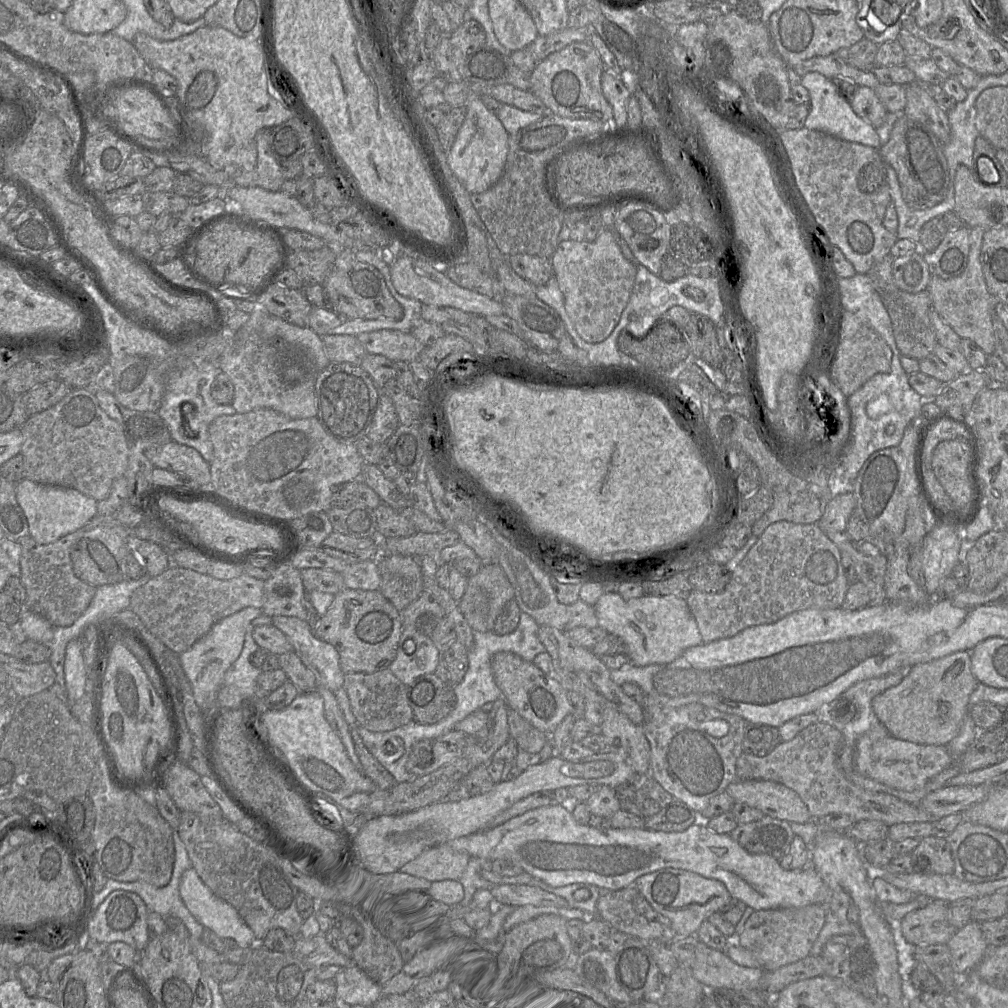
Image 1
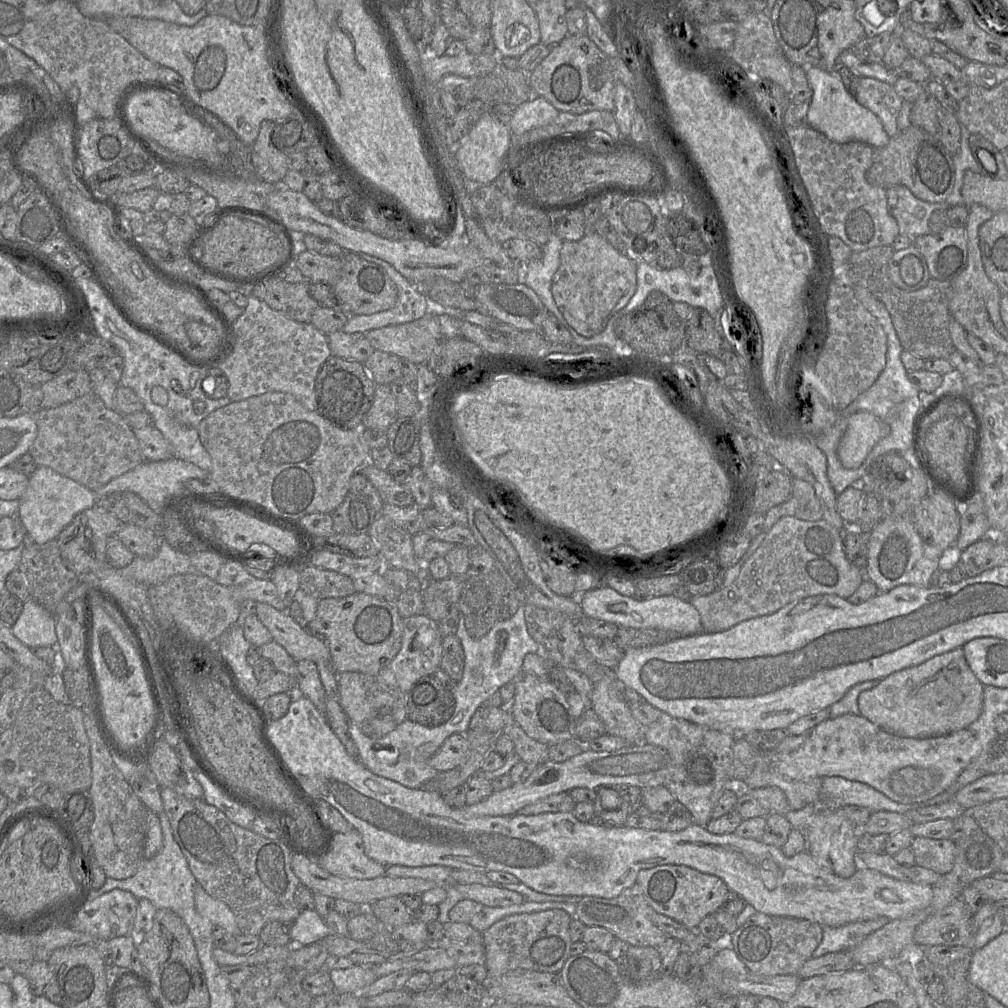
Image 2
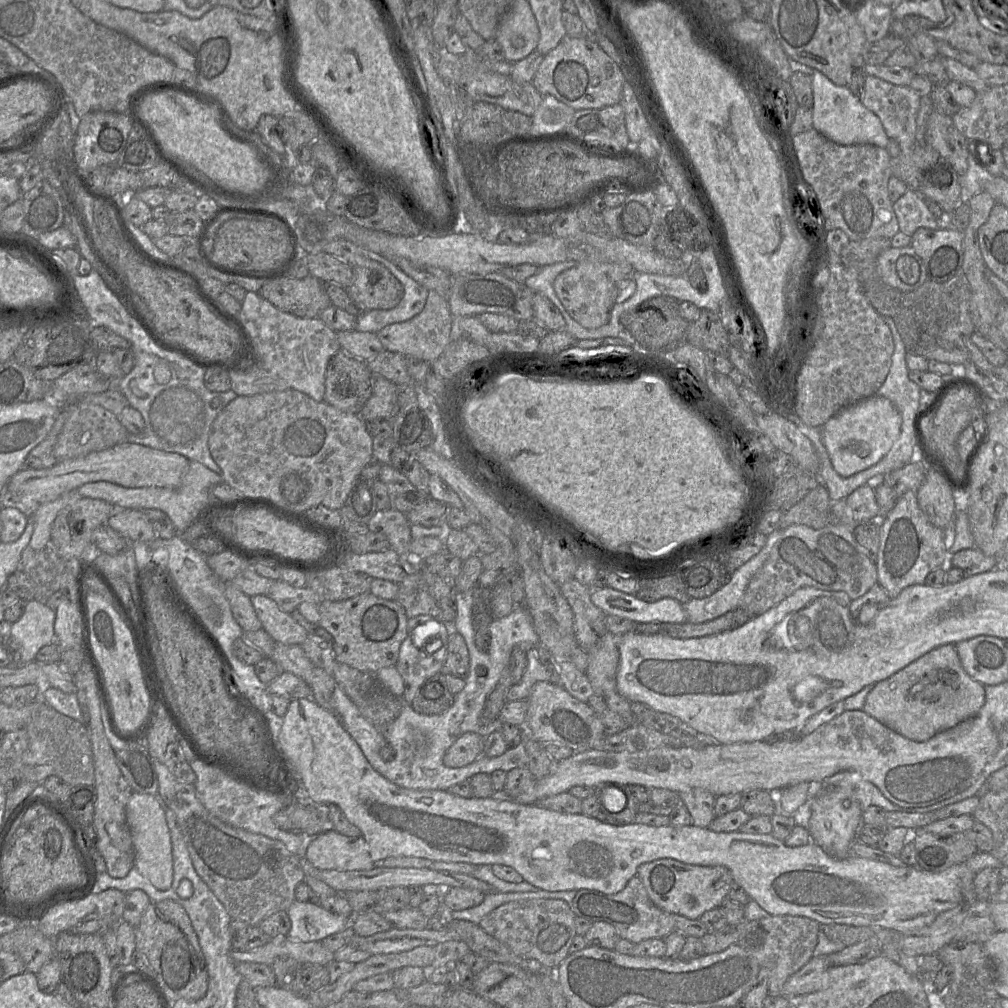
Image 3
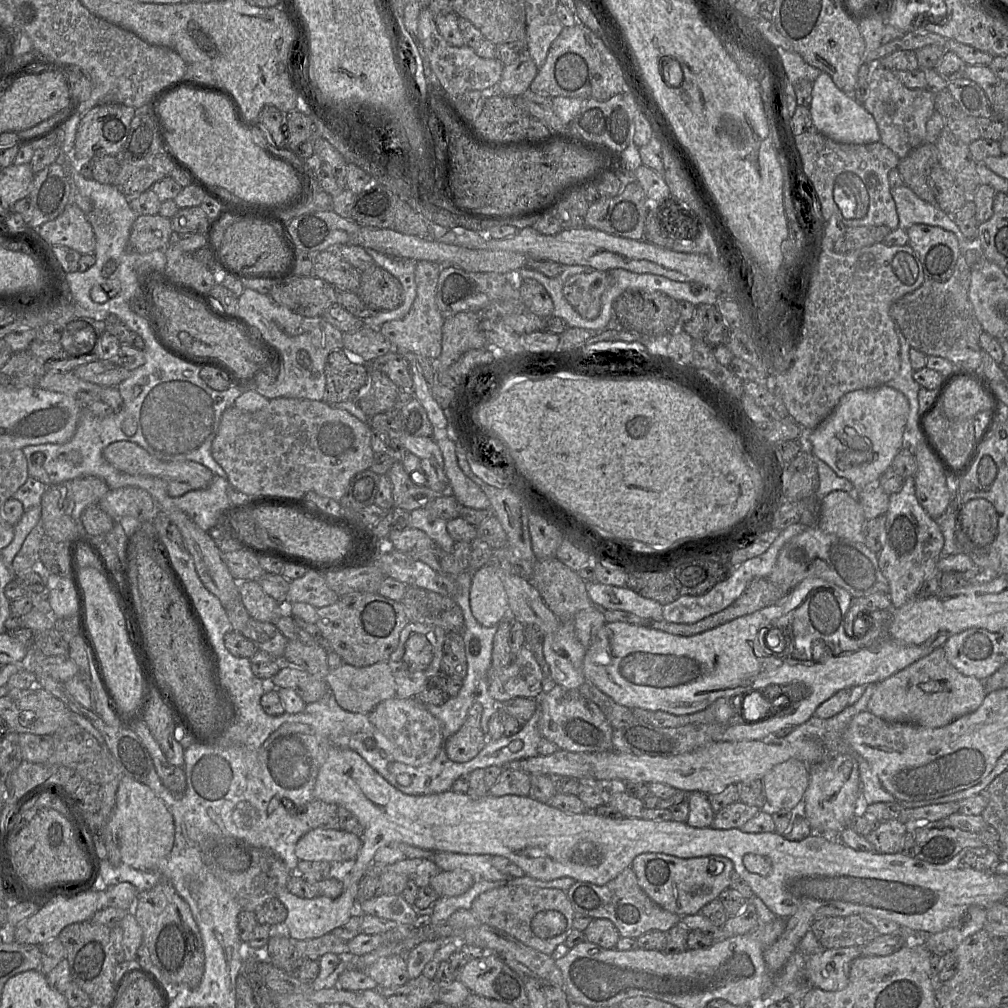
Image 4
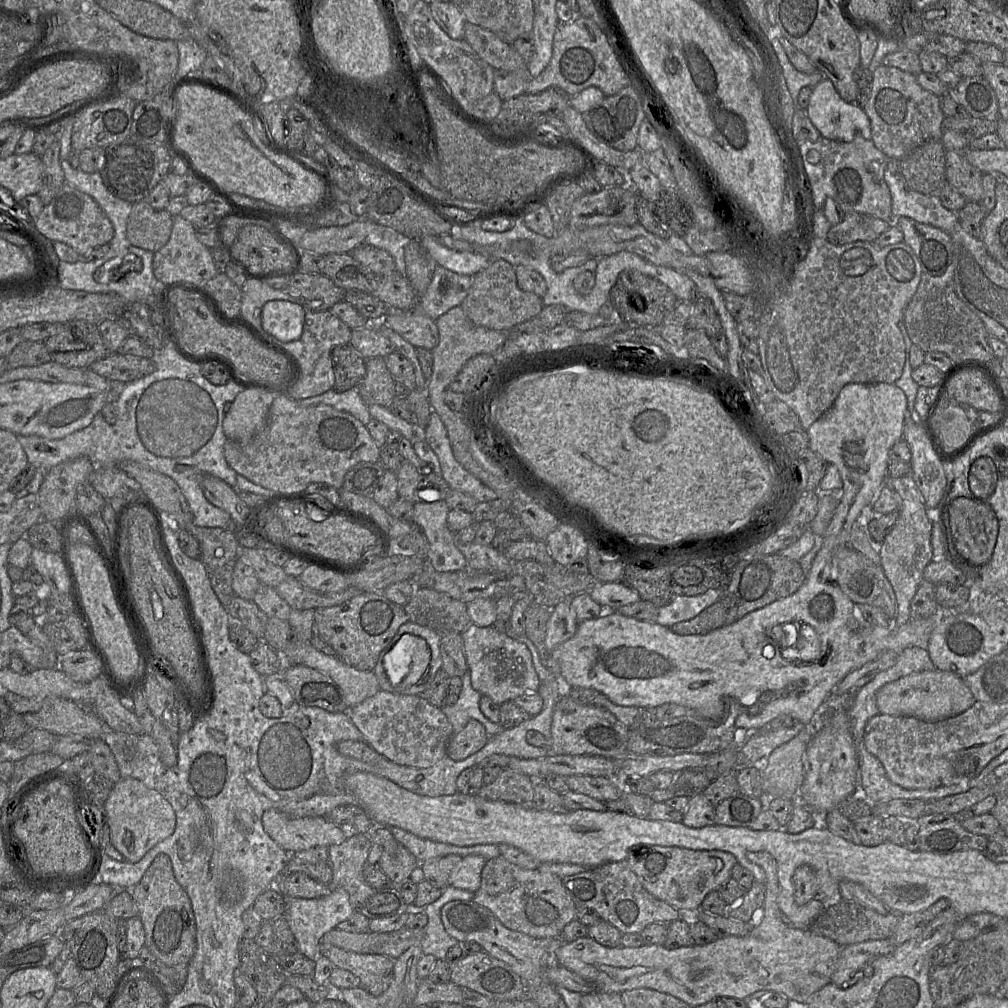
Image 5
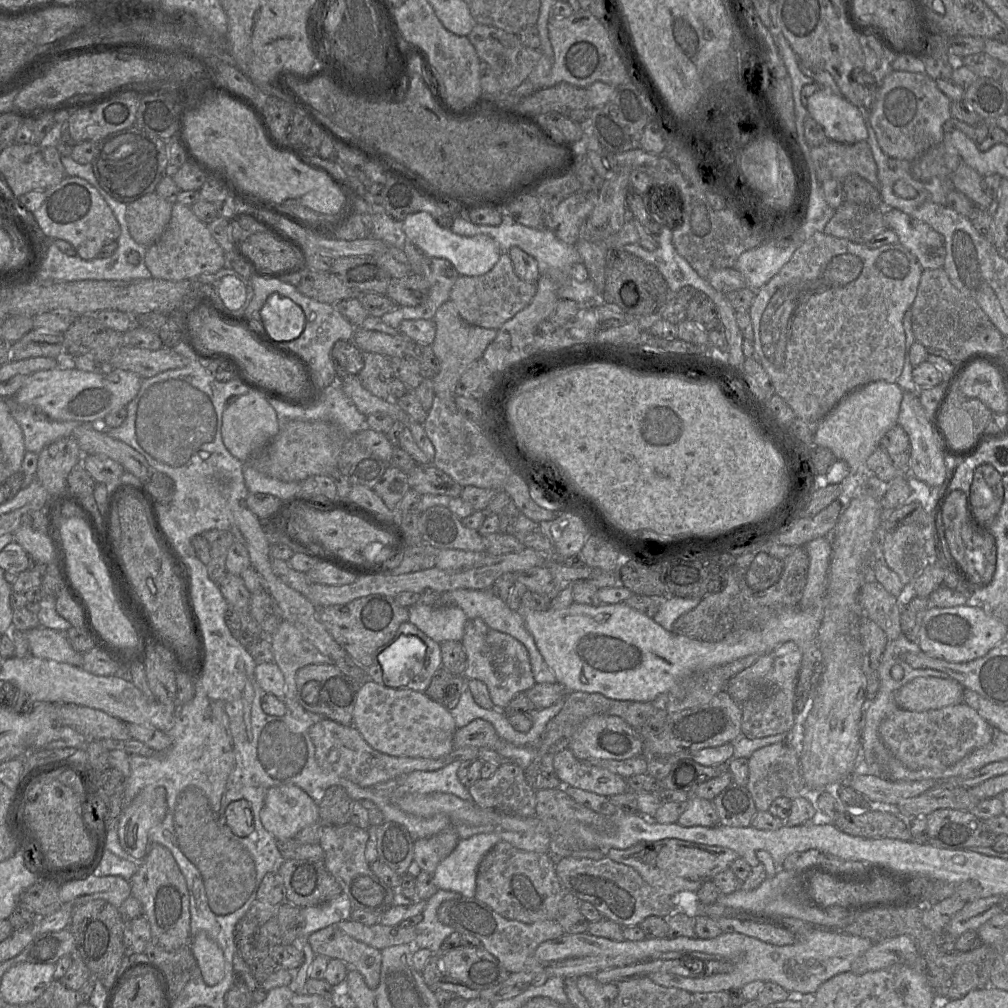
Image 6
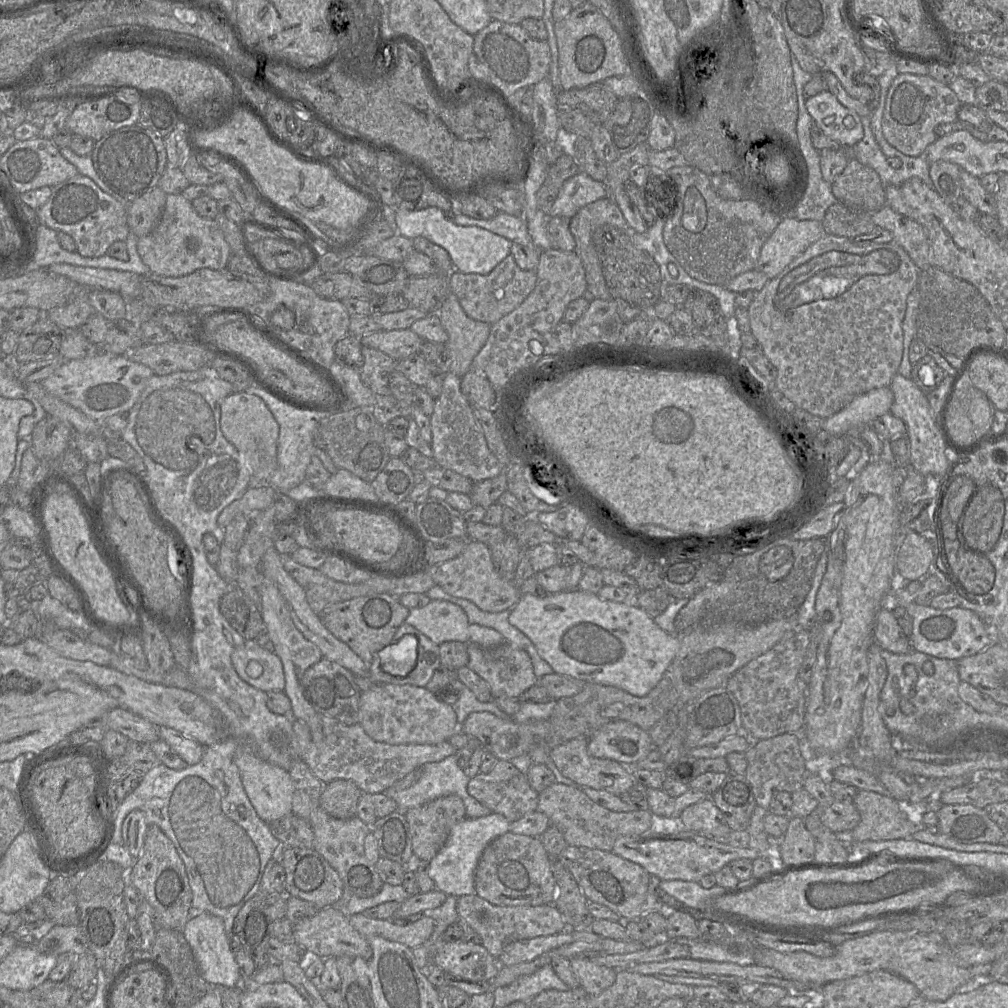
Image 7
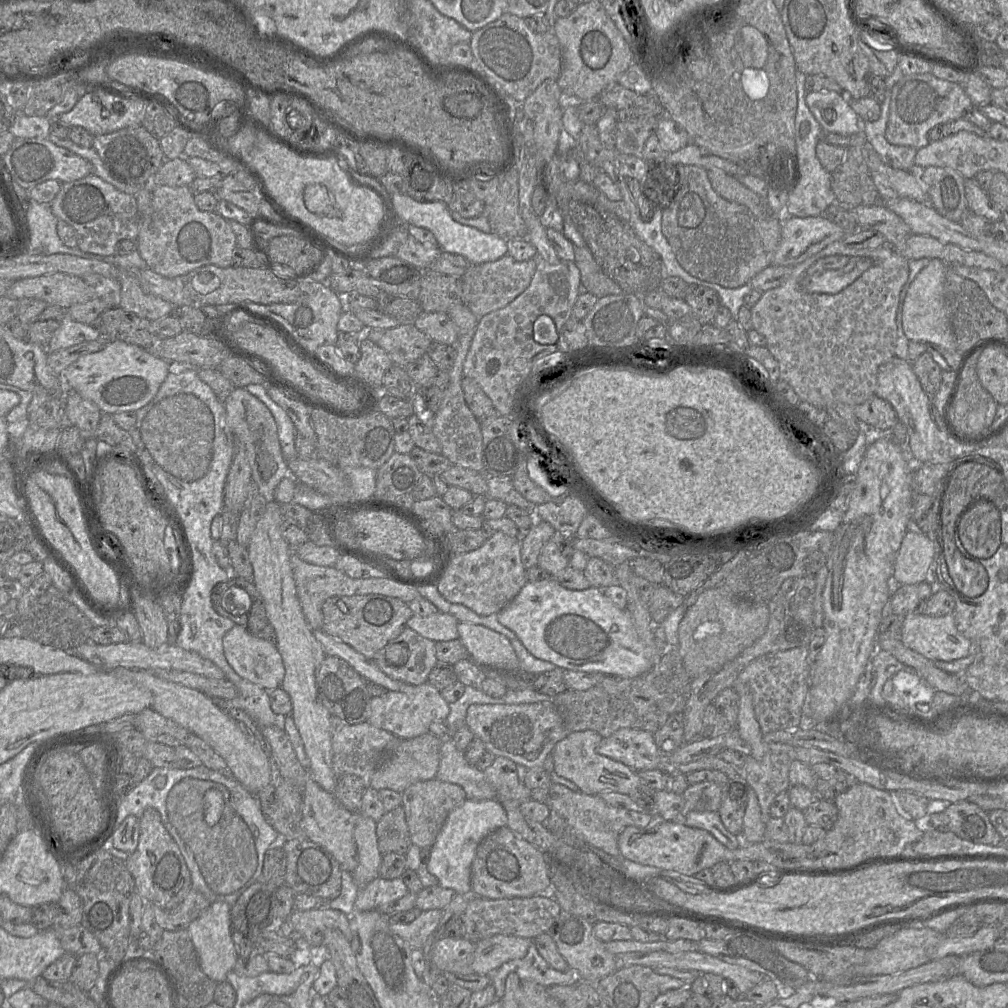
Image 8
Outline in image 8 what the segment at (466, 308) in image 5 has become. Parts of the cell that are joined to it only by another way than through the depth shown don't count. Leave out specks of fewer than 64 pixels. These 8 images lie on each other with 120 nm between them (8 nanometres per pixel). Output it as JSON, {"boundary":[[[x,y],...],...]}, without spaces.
{"boundary":[[[508,254],[496,261],[471,265],[465,274],[458,278],[461,301],[477,318],[501,309],[529,286],[536,266],[537,258],[516,261]]]}

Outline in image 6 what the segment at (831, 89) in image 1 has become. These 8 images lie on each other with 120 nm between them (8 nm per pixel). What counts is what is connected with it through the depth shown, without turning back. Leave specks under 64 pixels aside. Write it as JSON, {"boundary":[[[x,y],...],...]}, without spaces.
{"boundary":[[[819,88],[807,102],[808,115],[822,126],[829,141],[854,144],[866,141],[868,131],[864,120],[864,112],[843,96],[836,96],[830,89]]]}

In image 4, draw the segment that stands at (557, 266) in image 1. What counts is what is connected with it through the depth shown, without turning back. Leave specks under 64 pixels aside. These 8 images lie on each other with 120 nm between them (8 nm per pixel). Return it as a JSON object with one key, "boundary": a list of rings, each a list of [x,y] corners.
{"boundary":[[[594,270],[575,274],[563,286],[563,295],[584,319],[593,320],[601,312],[601,296],[608,286],[608,272]]]}

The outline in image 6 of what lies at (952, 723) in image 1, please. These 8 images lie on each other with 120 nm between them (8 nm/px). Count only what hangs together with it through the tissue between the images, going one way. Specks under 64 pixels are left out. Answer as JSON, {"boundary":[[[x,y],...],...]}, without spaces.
{"boundary":[[[919,677],[902,686],[894,699],[901,709],[924,712],[962,703],[964,690],[952,678]]]}

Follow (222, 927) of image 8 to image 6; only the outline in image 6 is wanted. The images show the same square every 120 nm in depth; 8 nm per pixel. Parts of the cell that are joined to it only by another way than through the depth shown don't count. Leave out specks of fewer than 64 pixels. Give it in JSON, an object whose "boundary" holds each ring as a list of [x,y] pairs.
{"boundary":[[[204,932],[191,936],[189,946],[204,982],[208,986],[218,984],[225,975],[225,959],[221,948]]]}

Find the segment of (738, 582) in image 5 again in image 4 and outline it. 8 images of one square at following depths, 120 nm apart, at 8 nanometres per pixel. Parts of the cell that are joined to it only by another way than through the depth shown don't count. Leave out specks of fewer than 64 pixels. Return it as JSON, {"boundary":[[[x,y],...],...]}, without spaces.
{"boundary":[[[767,578],[754,579],[739,598],[718,613],[705,617],[694,624],[678,624],[661,620],[653,621],[650,623],[650,627],[674,635],[696,635],[774,605],[784,599],[790,590],[792,589],[780,587]]]}

